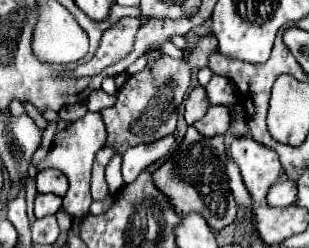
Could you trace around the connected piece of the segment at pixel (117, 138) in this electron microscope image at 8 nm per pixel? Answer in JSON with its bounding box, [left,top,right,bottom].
[102,34,216,154]

